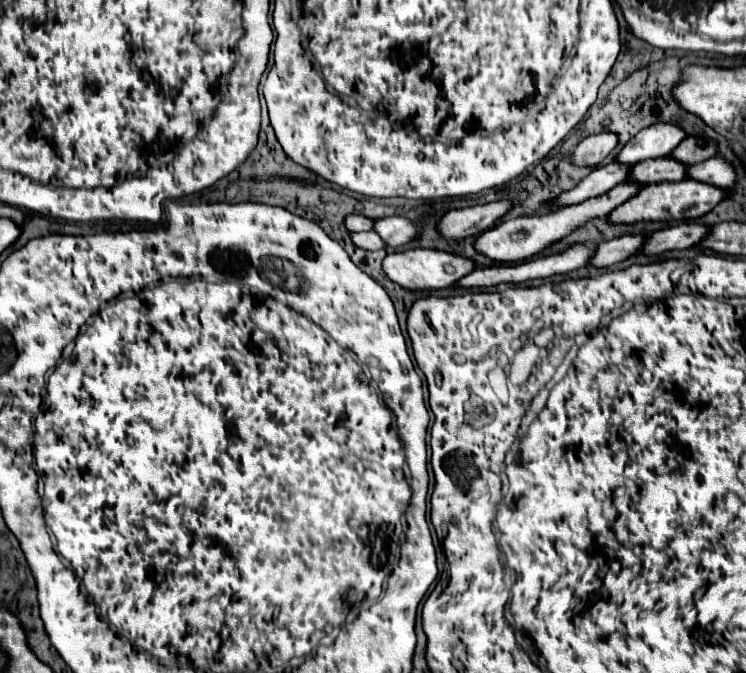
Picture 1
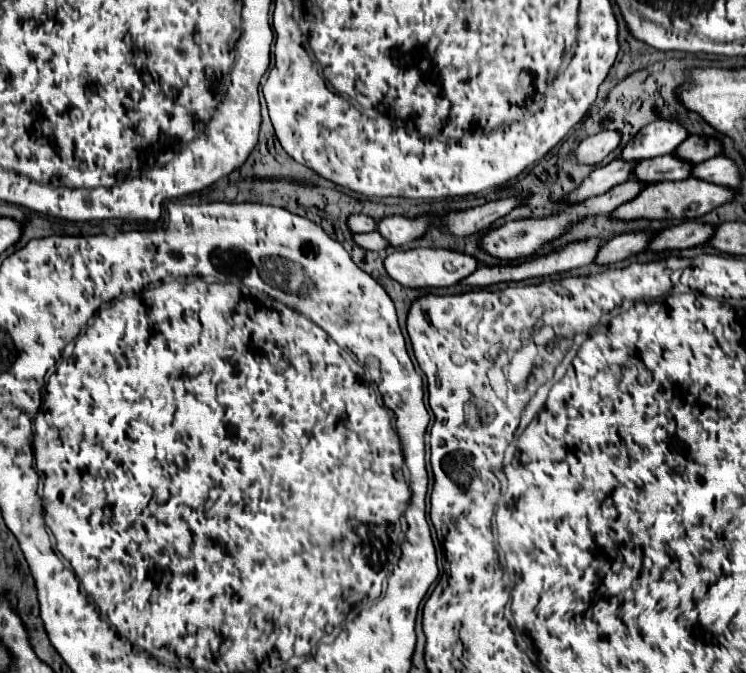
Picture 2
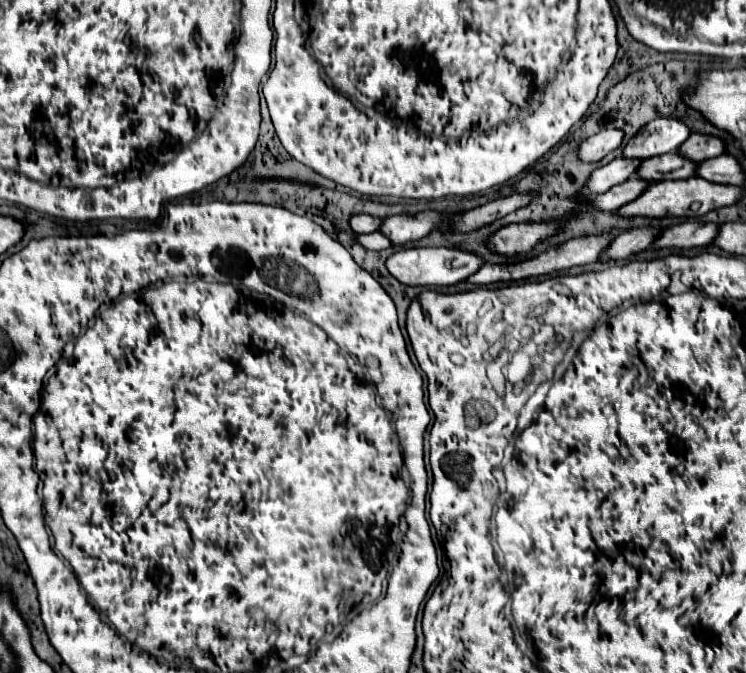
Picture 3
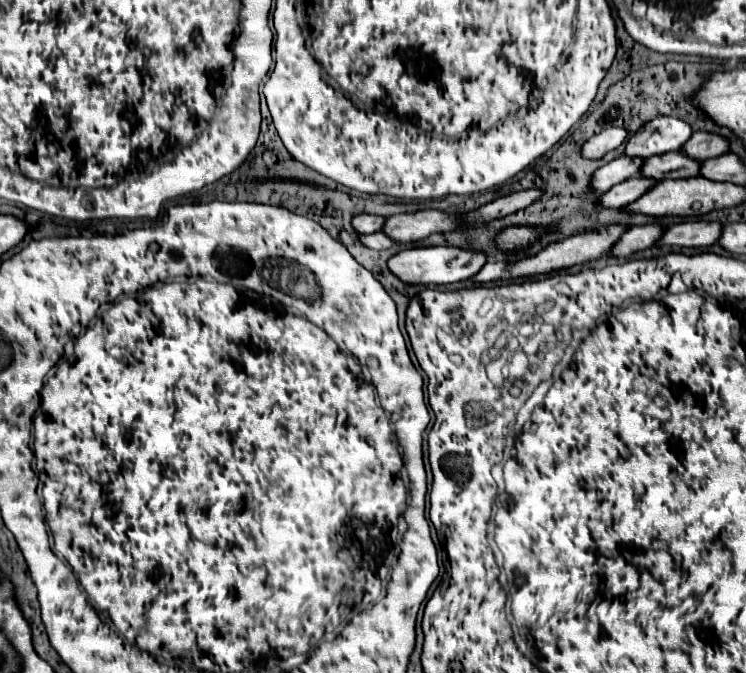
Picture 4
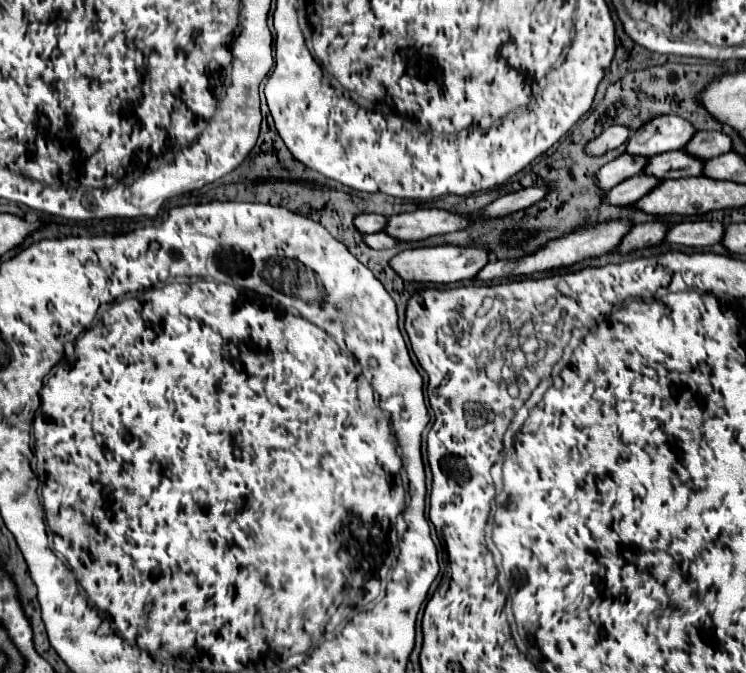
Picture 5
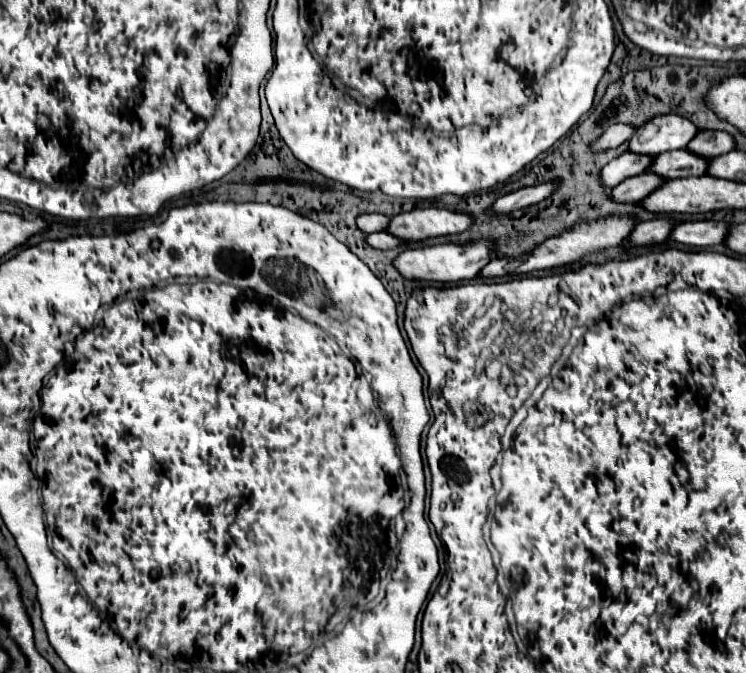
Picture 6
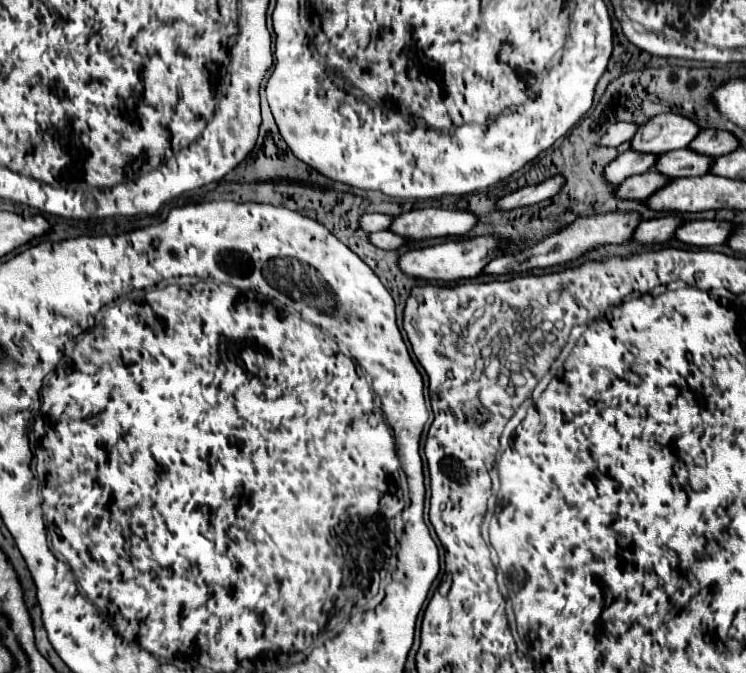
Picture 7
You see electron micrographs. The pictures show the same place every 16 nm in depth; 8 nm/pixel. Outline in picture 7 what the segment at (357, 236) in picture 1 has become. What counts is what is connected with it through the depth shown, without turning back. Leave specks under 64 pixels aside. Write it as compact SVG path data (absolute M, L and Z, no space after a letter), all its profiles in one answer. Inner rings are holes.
M384 230L384 232L376 232L376 234L370 234L368 240L370 240L372 246L382 248L382 250L396 250L396 248L400 248L402 244L406 244L402 236L396 236L396 234L388 232L388 230Z

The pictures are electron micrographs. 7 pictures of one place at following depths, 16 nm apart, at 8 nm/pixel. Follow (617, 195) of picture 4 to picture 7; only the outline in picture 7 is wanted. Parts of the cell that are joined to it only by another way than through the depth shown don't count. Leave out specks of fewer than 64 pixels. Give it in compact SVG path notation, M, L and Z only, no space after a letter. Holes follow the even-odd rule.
M644 172L630 176L622 184L614 188L614 196L618 200L646 200L656 188L662 188L668 182L666 176L656 176L656 172Z

